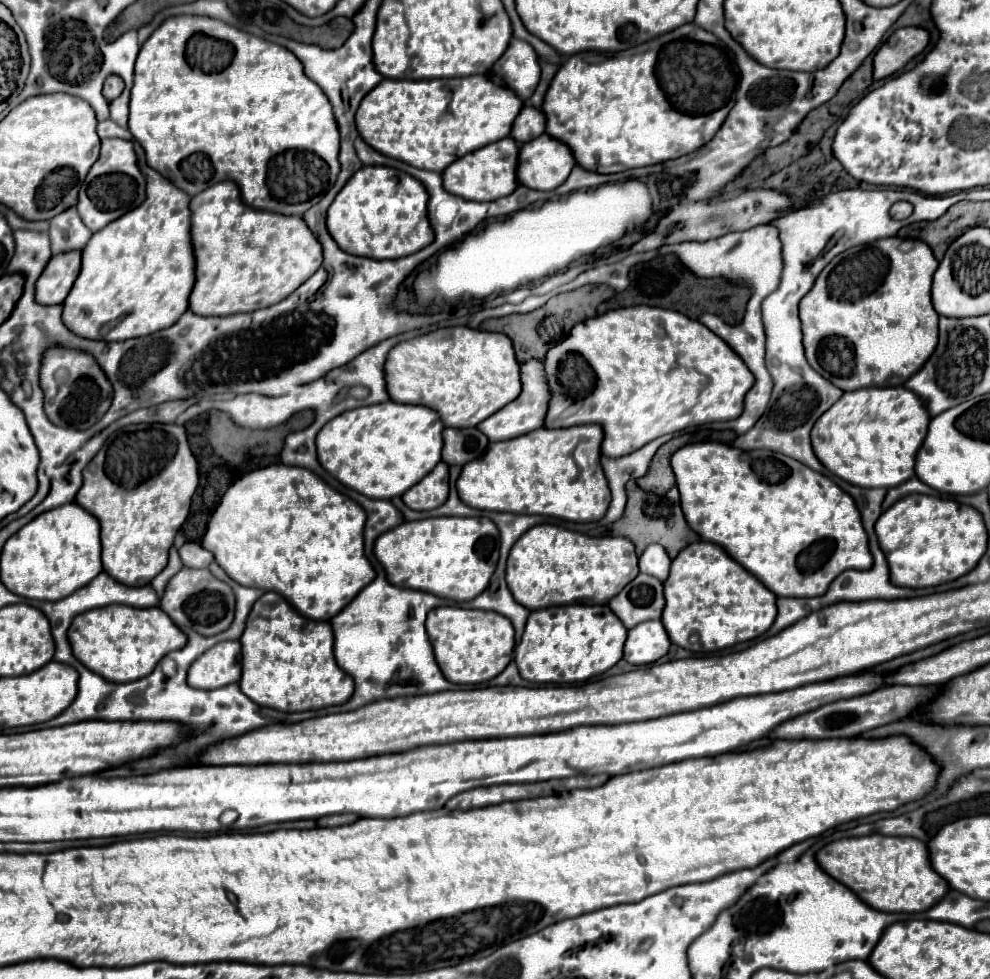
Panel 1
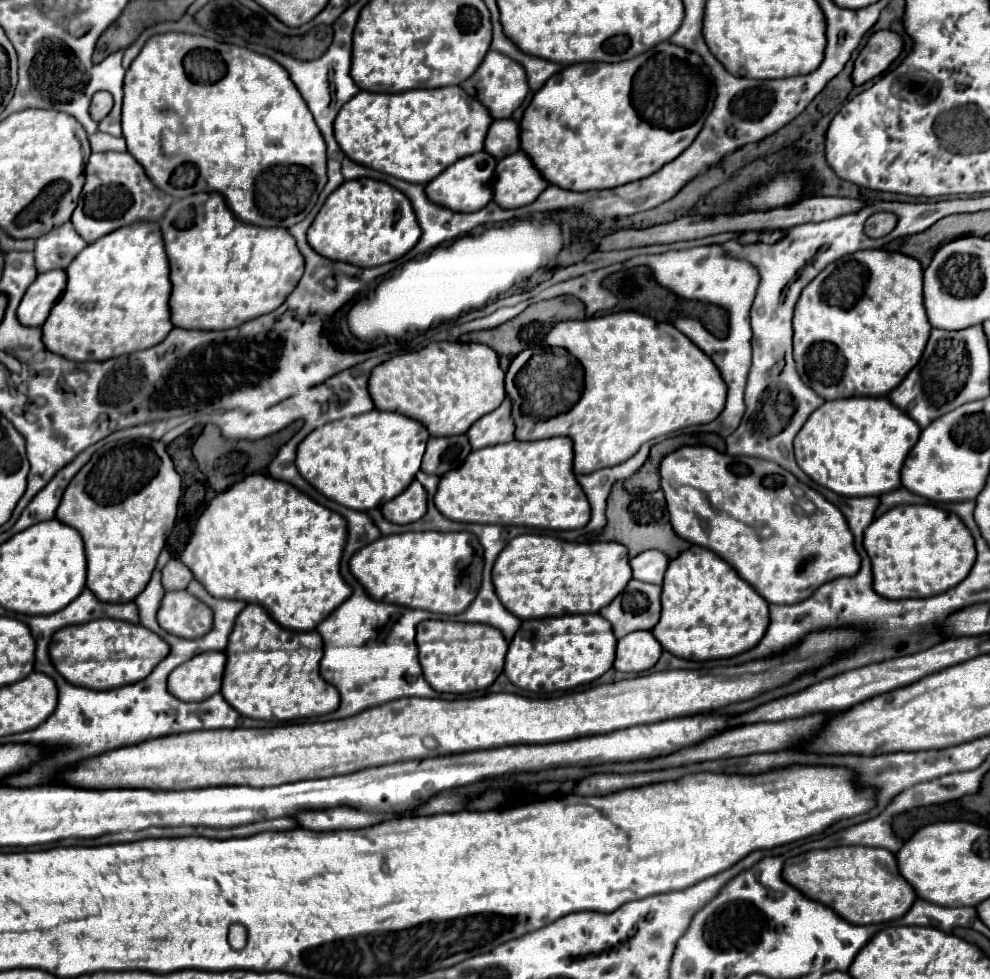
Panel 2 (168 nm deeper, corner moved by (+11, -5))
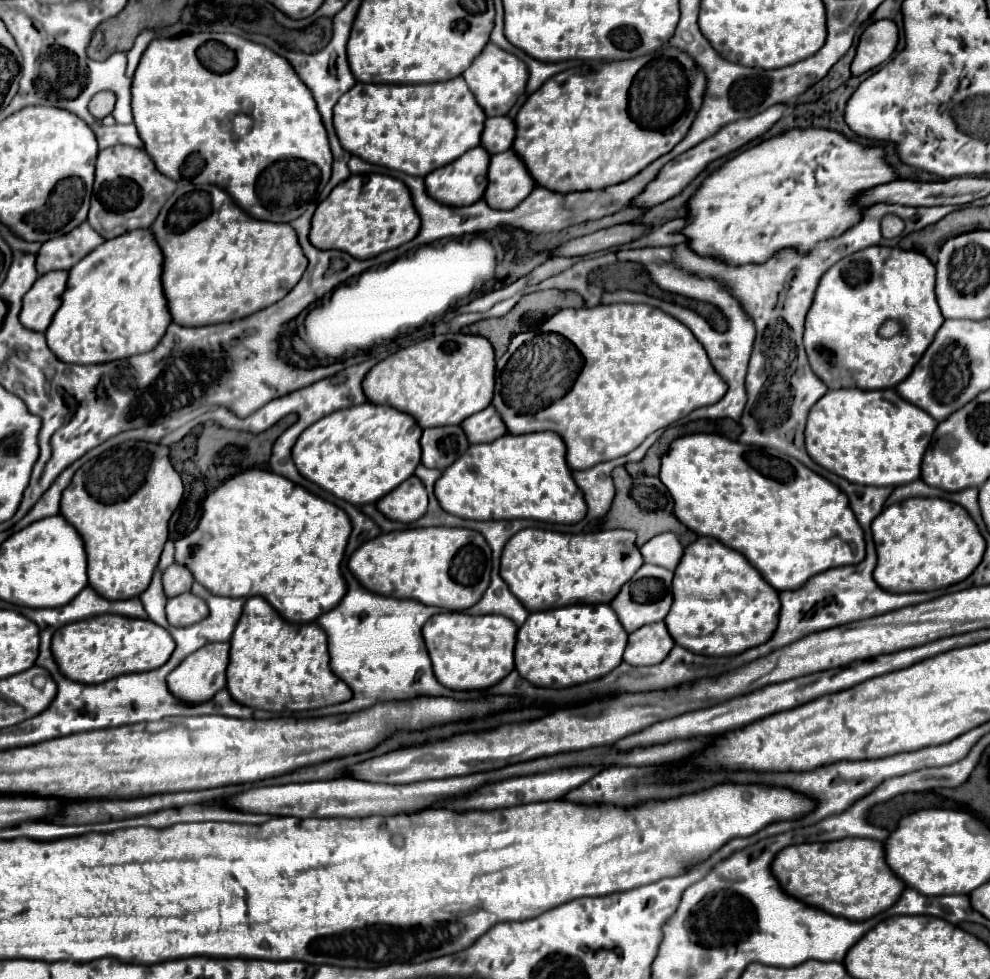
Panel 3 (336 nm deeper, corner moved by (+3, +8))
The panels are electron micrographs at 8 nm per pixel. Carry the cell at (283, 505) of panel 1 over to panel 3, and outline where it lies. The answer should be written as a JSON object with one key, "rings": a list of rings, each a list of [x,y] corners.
{"rings":[[[252,468],[226,480],[206,496],[196,530],[176,542],[176,560],[186,564],[194,574],[194,580],[214,594],[226,594],[232,598],[262,596],[288,622],[306,624],[314,622],[326,610],[332,610],[346,594],[346,580],[340,564],[350,530],[352,524],[348,514],[336,504],[308,492],[280,474]]]}

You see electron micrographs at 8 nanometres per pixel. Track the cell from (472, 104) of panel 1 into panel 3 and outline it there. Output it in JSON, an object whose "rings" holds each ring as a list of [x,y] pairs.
{"rings":[[[452,78],[446,82],[432,84],[362,84],[358,82],[352,90],[348,90],[338,104],[334,106],[334,128],[344,146],[354,156],[360,156],[366,162],[388,166],[392,170],[400,170],[406,174],[426,176],[432,170],[460,158],[466,150],[480,144],[484,130],[486,114],[482,106],[476,102],[474,94],[466,86],[464,78]]]}

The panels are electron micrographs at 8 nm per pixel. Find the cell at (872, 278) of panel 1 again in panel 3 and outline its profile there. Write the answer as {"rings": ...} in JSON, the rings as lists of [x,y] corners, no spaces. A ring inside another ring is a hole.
{"rings":[[[886,246],[864,248],[830,266],[830,270],[820,278],[812,306],[806,316],[804,348],[814,374],[822,378],[822,382],[830,390],[896,388],[912,372],[912,368],[932,344],[938,328],[944,322],[934,294],[934,274],[936,268],[924,254]],[[886,320],[894,320],[902,326],[902,330],[894,338],[880,336],[880,328]]]}

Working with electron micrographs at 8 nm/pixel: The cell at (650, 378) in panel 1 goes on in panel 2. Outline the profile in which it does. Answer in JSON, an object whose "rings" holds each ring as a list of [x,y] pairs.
{"rings":[[[620,311],[620,313],[610,313],[610,315],[582,319],[582,321],[562,321],[558,325],[554,325],[550,335],[544,337],[542,347],[526,349],[512,359],[512,363],[506,371],[506,377],[504,377],[504,389],[506,389],[506,397],[510,399],[510,411],[512,411],[512,419],[516,425],[514,439],[518,439],[518,441],[538,441],[538,439],[548,439],[548,437],[572,439],[572,449],[574,449],[574,467],[572,469],[576,475],[596,471],[598,467],[614,467],[618,463],[624,463],[646,441],[656,439],[660,435],[684,429],[688,425],[710,423],[712,419],[716,419],[718,413],[722,413],[724,403],[726,403],[726,385],[720,379],[720,371],[716,369],[712,359],[706,359],[706,355],[670,323],[660,323],[652,317],[636,313],[636,311]]]}

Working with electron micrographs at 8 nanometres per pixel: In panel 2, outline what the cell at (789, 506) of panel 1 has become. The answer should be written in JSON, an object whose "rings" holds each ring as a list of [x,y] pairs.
{"rings":[[[682,447],[662,459],[660,477],[660,489],[664,491],[674,531],[682,539],[706,547],[730,563],[768,603],[800,603],[822,583],[856,575],[860,569],[860,557],[840,509],[776,463],[730,457],[712,447]]]}

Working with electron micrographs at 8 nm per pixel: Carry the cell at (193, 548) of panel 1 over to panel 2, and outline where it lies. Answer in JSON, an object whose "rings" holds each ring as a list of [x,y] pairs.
{"rings":[[[174,557],[162,569],[162,587],[164,587],[164,591],[182,591],[182,589],[188,587],[190,581],[192,581],[190,569],[184,567],[182,563],[178,563],[178,559],[174,559]]]}

